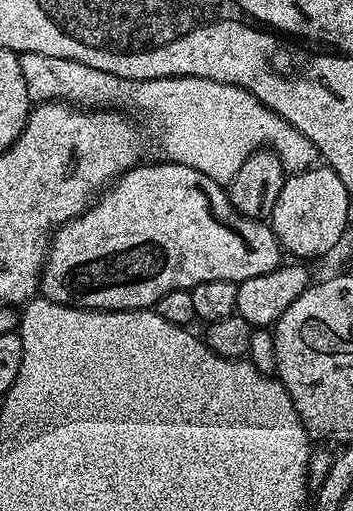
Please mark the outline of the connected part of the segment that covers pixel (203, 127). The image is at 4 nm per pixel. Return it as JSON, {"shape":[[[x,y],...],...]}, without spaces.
{"shape":[[[42,54],[20,55],[23,68],[23,80],[27,80],[27,92],[30,103],[63,102],[74,108],[116,108],[121,110],[138,110],[143,117],[149,118],[145,126],[157,145],[162,159],[167,162],[178,162],[184,166],[203,172],[211,180],[228,184],[243,168],[243,160],[256,154],[262,148],[271,147],[272,153],[281,160],[281,166],[287,172],[308,170],[318,161],[319,155],[315,144],[303,136],[295,127],[280,118],[271,108],[267,108],[253,95],[243,88],[223,84],[206,78],[152,78],[142,82],[133,82],[129,78],[111,76],[107,72],[99,72],[99,68],[91,68],[87,64],[79,64],[75,60],[48,58]]]}

